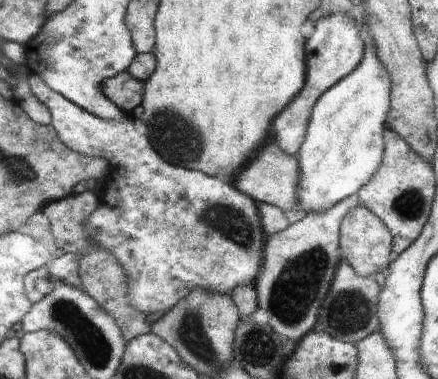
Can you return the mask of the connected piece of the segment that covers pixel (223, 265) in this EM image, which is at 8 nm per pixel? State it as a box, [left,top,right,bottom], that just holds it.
[30,74,263,317]

